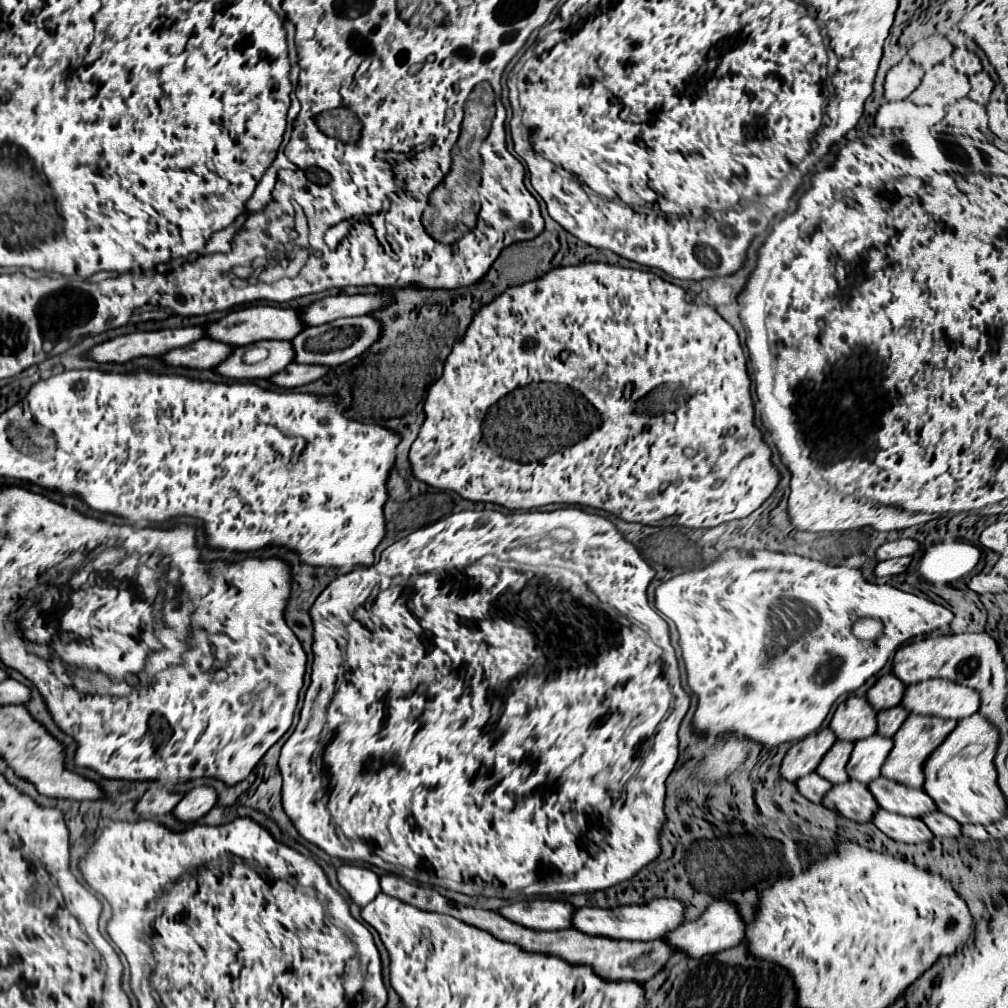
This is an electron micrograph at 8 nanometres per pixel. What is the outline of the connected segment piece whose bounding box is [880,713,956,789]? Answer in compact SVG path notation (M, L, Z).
M910 713L906 717L906 721L902 723L902 727L898 729L898 733L892 737L894 747L892 747L890 755L886 757L882 769L880 769L882 775L892 779L892 781L898 781L898 783L902 783L906 787L922 789L922 783L924 783L922 763L924 763L924 759L928 759L930 751L934 751L954 727L956 727L954 719L940 719L940 717L928 717L928 715Z

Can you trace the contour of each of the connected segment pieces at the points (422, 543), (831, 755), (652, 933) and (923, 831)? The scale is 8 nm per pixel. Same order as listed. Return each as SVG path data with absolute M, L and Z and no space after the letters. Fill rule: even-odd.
M560 503L536 507L530 511L509 509L509 512L514 513L462 511L450 514L450 517L422 527L386 547L378 563L370 567L358 567L346 575L336 577L318 595L318 599L310 607L310 617L314 625L312 683L306 691L298 725L290 739L284 743L278 761L284 779L282 809L308 843L320 847L330 857L346 862L369 863L385 869L386 861L392 867L398 867L398 875L404 877L406 873L404 879L412 879L432 887L446 887L470 897L508 897L514 893L594 893L630 881L642 867L646 867L660 855L660 833L666 823L664 781L678 759L678 730L682 723L680 719L684 719L690 707L690 695L680 685L680 671L674 647L670 645L668 625L648 605L646 589L656 571L640 557L638 549L624 539L624 535L616 529L612 521L600 515L590 515L584 505L562 503L558 508L555 505ZM346 627L348 635L342 659L338 643L346 633ZM632 677L634 689L624 689L624 685ZM322 719L326 719L326 727L332 727L332 733L326 735L328 743L324 745L322 755L314 761L312 773L312 753L314 743L318 743L318 731L322 731ZM636 773L636 787L626 787L626 783Z
M836 741L834 747L828 749L828 753L822 757L822 761L816 767L816 773L830 783L844 783L846 777L846 759L850 757L854 743L850 741Z
M652 899L646 905L628 905L616 909L598 909L598 907L582 907L572 915L572 927L590 937L608 937L608 939L634 939L634 941L650 941L660 939L664 933L674 931L682 919L684 905L678 899Z
M878 809L872 821L884 835L900 843L922 843L934 837L932 831L918 817L902 817L902 815Z

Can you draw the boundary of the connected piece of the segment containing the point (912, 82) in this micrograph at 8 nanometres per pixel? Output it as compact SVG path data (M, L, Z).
M904 57L896 67L892 67L886 75L884 83L884 101L900 101L906 99L922 81L924 71L914 67L914 63Z

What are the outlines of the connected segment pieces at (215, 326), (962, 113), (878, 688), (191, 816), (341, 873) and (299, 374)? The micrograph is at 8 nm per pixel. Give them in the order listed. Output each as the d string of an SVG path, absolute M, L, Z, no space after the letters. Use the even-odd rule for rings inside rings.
M256 305L256 307L248 307L248 309L240 309L240 311L232 311L226 317L212 321L208 325L204 325L204 337L212 339L212 341L220 341L226 343L230 347L246 347L264 339L294 339L296 331L304 329L300 319L298 319L298 311L294 309L280 309L280 307L270 307L270 305Z
M960 99L958 103L954 103L944 121L952 127L960 127L964 129L966 135L974 137L974 139L986 139L984 131L988 131L988 121L986 121L986 109L978 107L978 103L966 99Z
M882 675L868 691L866 691L866 699L868 703L876 709L882 711L886 707L894 707L902 701L902 691L904 691L904 683L894 677L894 675Z
M196 787L188 791L172 809L172 815L182 823L200 821L216 805L216 791L212 787Z
M350 863L338 867L338 883L348 891L350 899L358 907L368 905L380 893L378 875L366 867L358 867Z
M290 363L286 369L282 369L280 373L272 375L270 383L278 385L282 389L296 389L296 387L302 387L302 385L308 385L308 383L320 379L326 373L328 373L328 367Z

